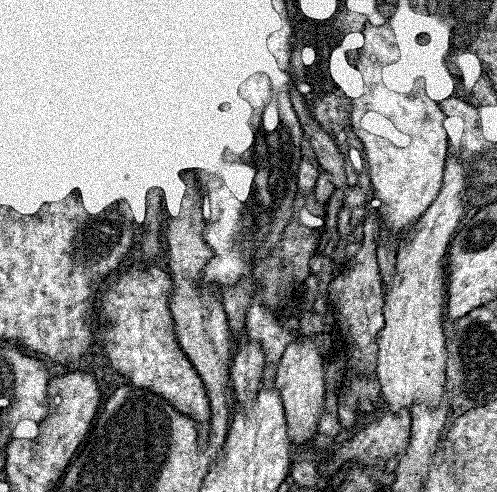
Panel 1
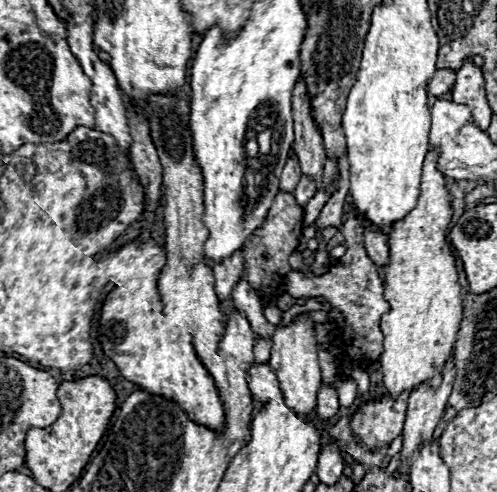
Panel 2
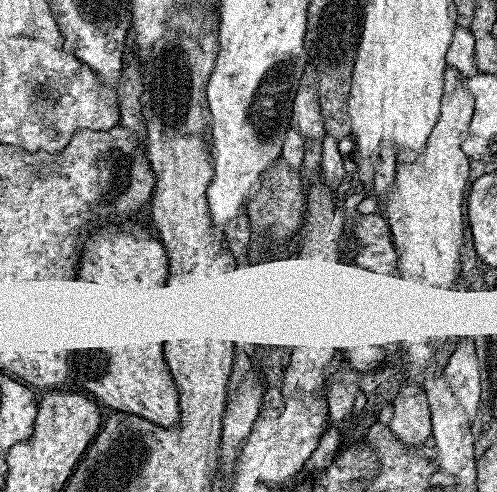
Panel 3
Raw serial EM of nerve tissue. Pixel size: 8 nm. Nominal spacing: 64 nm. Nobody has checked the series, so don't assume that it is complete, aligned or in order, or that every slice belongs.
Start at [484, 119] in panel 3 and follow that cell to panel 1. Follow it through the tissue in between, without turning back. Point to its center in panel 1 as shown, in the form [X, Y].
[472, 134]

